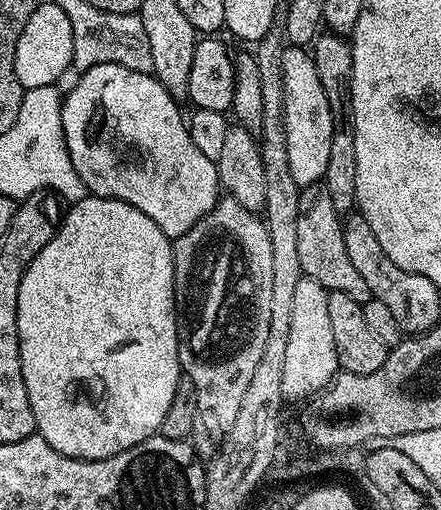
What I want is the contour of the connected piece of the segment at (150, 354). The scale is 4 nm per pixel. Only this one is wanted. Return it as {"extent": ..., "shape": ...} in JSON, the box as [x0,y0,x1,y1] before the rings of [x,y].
{"extent":[17,194,181,460],"shape":[[[88,194],[85,199],[74,201],[66,209],[55,237],[45,245],[41,254],[37,254],[37,258],[33,258],[33,262],[29,262],[25,278],[21,278],[21,290],[17,294],[21,374],[25,390],[29,394],[29,406],[33,410],[38,435],[43,436],[45,442],[53,446],[53,450],[78,460],[104,460],[145,442],[160,431],[162,420],[169,413],[169,402],[173,402],[181,379],[179,322],[175,311],[174,253],[172,237],[165,235],[161,226],[157,226],[157,222],[149,218],[149,214],[141,214],[141,210],[137,210],[137,206],[129,206],[129,202]]]}

